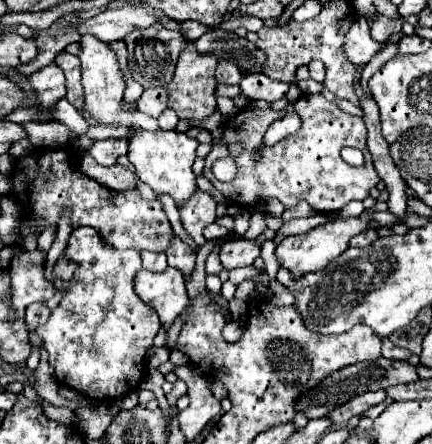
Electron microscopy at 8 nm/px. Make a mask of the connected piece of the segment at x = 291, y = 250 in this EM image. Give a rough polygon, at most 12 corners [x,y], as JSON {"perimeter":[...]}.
{"perimeter":[[390,211],[330,219],[308,233],[284,237],[280,267],[294,279],[324,269],[348,241],[376,219],[398,223]]}

